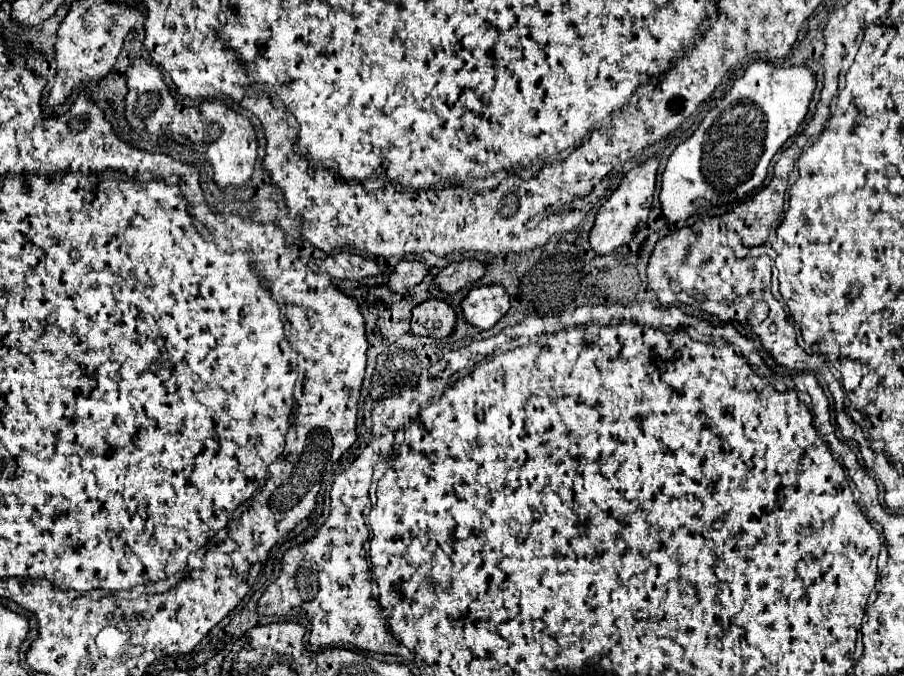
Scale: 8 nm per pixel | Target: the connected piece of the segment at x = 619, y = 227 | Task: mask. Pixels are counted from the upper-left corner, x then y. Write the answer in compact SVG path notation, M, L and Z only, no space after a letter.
M649 158L645 164L629 170L625 174L625 178L621 180L619 188L611 194L611 198L599 208L597 218L595 218L595 226L589 234L589 244L591 250L597 256L605 256L611 254L613 250L617 250L619 246L625 246L637 232L637 228L641 224L645 224L647 216L649 216L649 208L653 202L653 194L655 194L655 174L657 174L657 158Z

